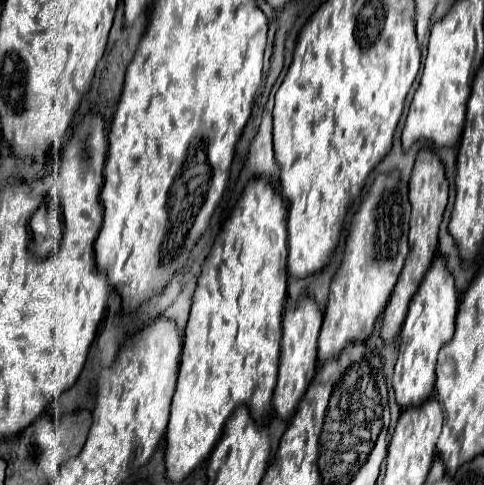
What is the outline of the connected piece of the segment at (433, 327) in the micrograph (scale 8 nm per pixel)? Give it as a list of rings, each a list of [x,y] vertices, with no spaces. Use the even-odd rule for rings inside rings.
[[[437,256],[409,304],[407,318],[399,334],[401,344],[399,344],[399,358],[397,358],[395,376],[393,376],[393,388],[395,388],[397,404],[401,408],[421,406],[431,396],[435,388],[437,354],[441,346],[447,344],[455,334],[457,306],[459,306],[459,296],[455,290],[453,274],[447,270],[445,258]]]

